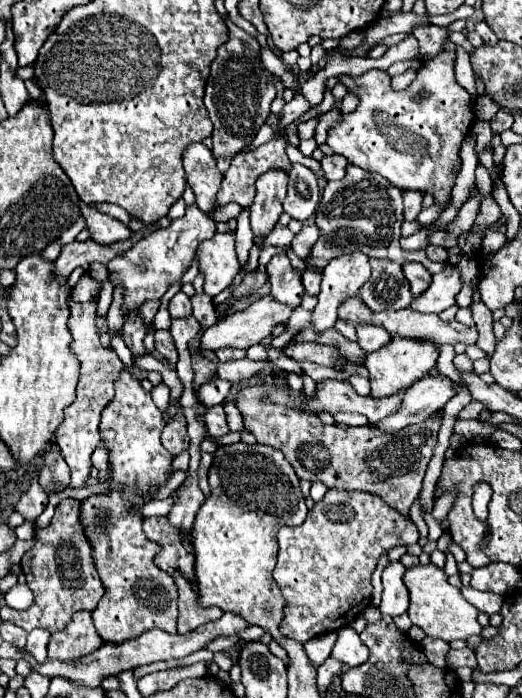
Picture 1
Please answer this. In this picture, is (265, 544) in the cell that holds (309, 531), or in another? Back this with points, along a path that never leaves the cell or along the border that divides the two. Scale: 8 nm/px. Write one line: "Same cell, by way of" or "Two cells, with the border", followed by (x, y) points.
Two cells, with the border (280, 623), (283, 618), (285, 600), (278, 583), (273, 577), (279, 552), (277, 533), (284, 526), (292, 527), (303, 524), (309, 511)

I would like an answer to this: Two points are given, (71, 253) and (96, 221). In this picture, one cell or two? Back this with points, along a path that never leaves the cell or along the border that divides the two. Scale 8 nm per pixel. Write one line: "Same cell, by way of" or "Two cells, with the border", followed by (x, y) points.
Two cells, with the border (91, 239), (98, 242), (98, 244), (110, 245), (114, 242), (121, 242), (122, 240), (127, 240), (128, 238), (130, 238), (133, 232)

